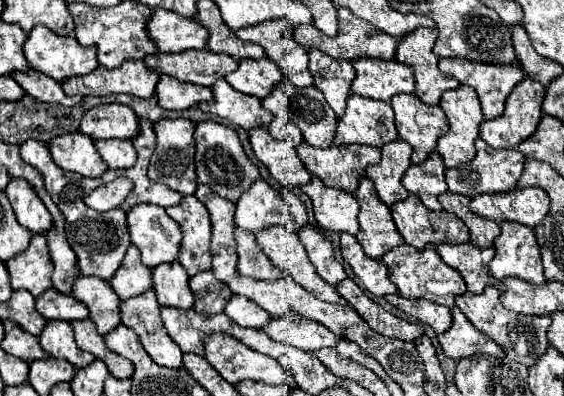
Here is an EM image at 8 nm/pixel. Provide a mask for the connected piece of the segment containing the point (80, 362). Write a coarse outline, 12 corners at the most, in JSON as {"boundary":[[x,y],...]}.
{"boundary":[[50,320],[38,340],[52,358],[76,368],[94,360],[76,346],[66,320]]}

